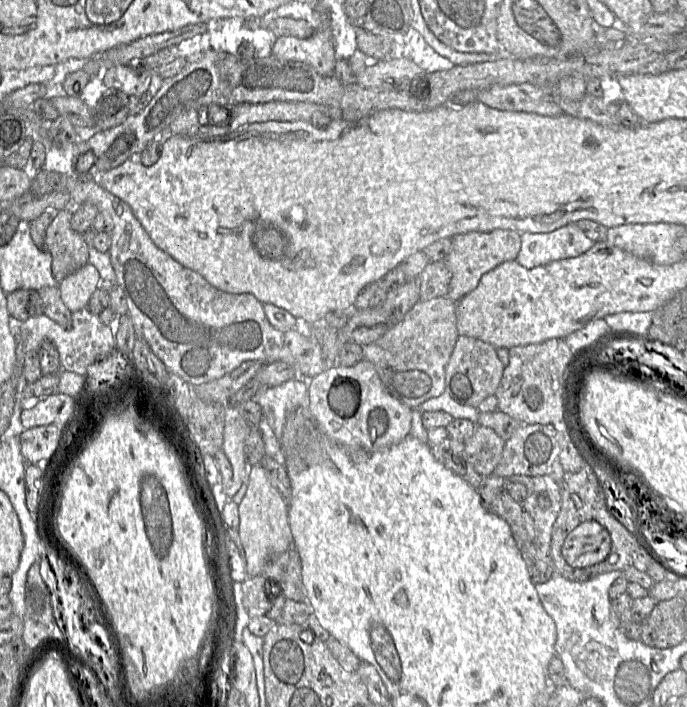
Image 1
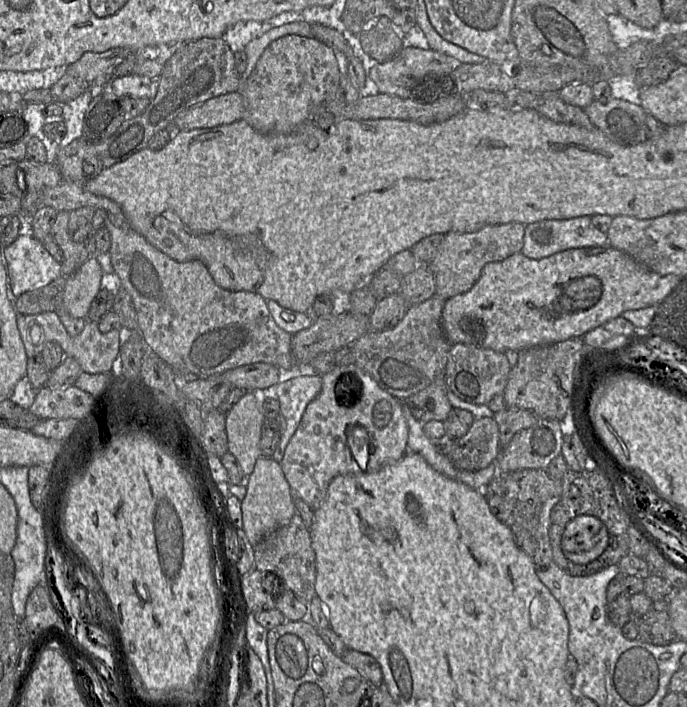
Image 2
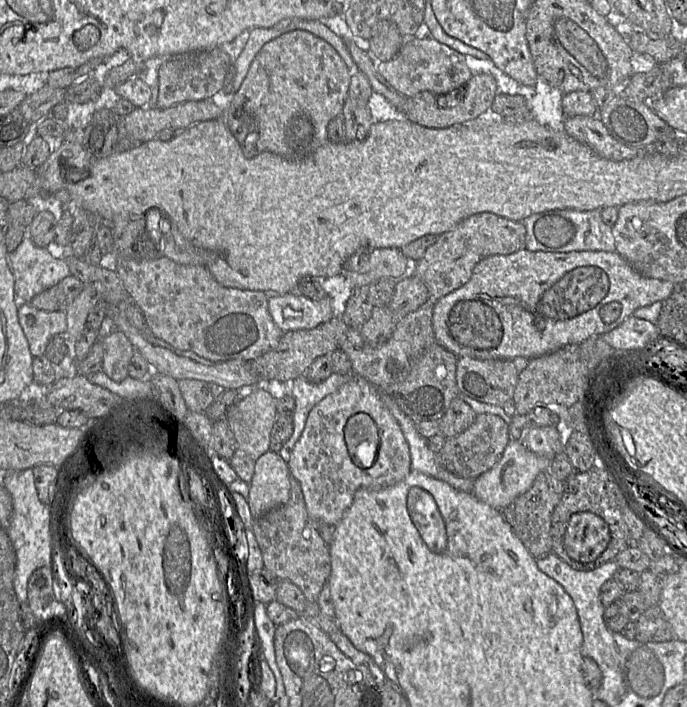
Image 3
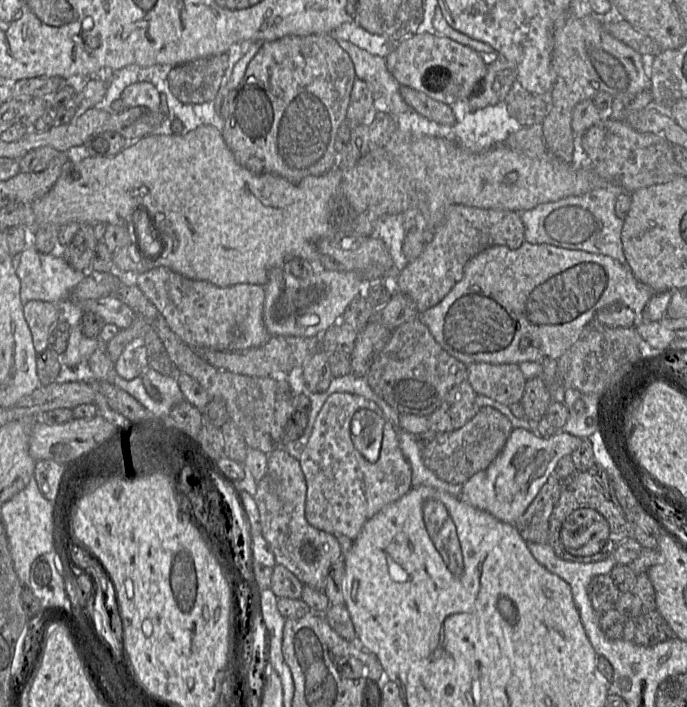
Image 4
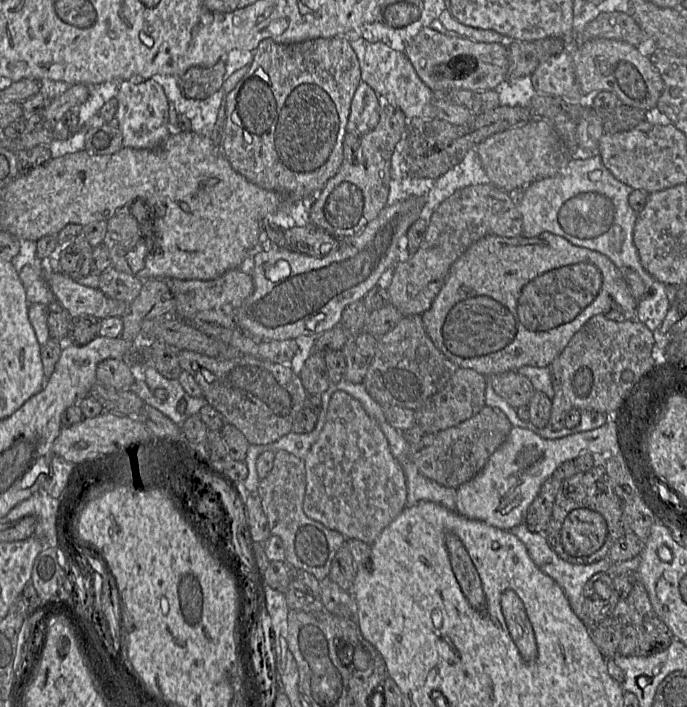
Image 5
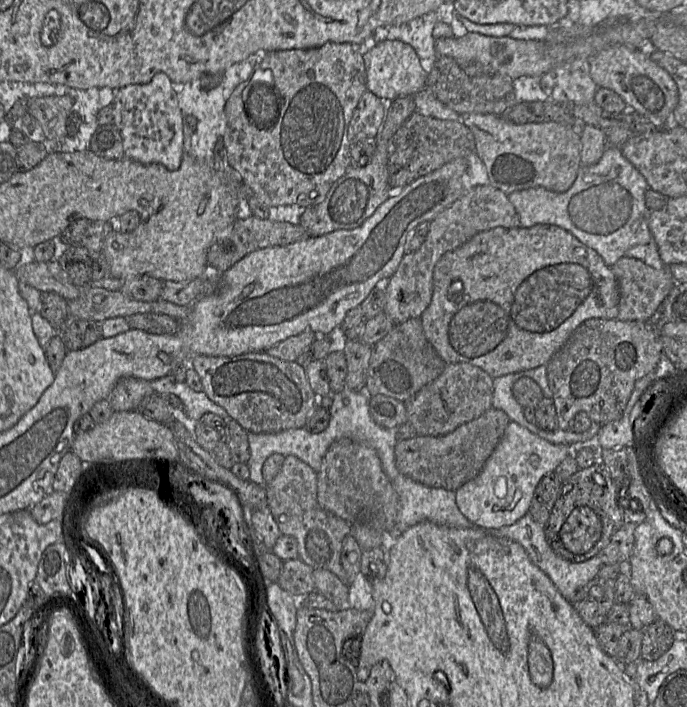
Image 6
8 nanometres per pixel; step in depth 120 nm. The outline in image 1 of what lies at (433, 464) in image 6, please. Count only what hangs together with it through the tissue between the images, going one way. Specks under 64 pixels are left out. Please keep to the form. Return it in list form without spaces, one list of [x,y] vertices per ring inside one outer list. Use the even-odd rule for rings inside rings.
[[[476,426],[474,434],[465,440],[464,444],[465,466],[483,477],[490,476],[501,460],[505,441],[493,429],[485,426]]]

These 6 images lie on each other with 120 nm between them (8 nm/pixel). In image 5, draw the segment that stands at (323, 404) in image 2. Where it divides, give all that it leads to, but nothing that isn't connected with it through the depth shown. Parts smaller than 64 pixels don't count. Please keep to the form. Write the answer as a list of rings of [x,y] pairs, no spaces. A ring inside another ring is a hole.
[[[338,390],[332,395],[325,425],[308,451],[304,463],[305,514],[347,539],[358,539],[372,545],[380,533],[406,508],[407,481],[403,468],[392,455],[388,440],[376,420],[367,414],[360,401],[345,391]]]

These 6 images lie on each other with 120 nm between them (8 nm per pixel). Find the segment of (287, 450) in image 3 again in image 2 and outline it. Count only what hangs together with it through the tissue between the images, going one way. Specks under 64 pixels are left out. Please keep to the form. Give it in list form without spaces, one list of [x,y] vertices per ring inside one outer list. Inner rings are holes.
[[[301,375],[286,377],[269,387],[267,397],[275,397],[280,403],[277,417],[280,424],[280,441],[271,456],[281,462],[286,447],[300,424],[306,406],[319,394],[322,387],[322,375]]]

